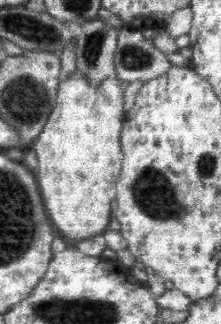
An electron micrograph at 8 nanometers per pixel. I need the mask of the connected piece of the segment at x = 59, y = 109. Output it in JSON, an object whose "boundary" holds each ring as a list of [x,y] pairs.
{"boundary":[[[75,72],[70,74],[68,80],[59,85],[55,106],[42,133],[30,147],[37,154],[39,168],[35,173],[47,216],[56,226],[56,230],[70,242],[99,236],[107,230],[112,219],[117,196],[117,180],[123,162],[121,130],[126,114],[123,99],[124,86],[117,74],[112,74],[98,86],[93,86],[83,76],[77,76]]]}

